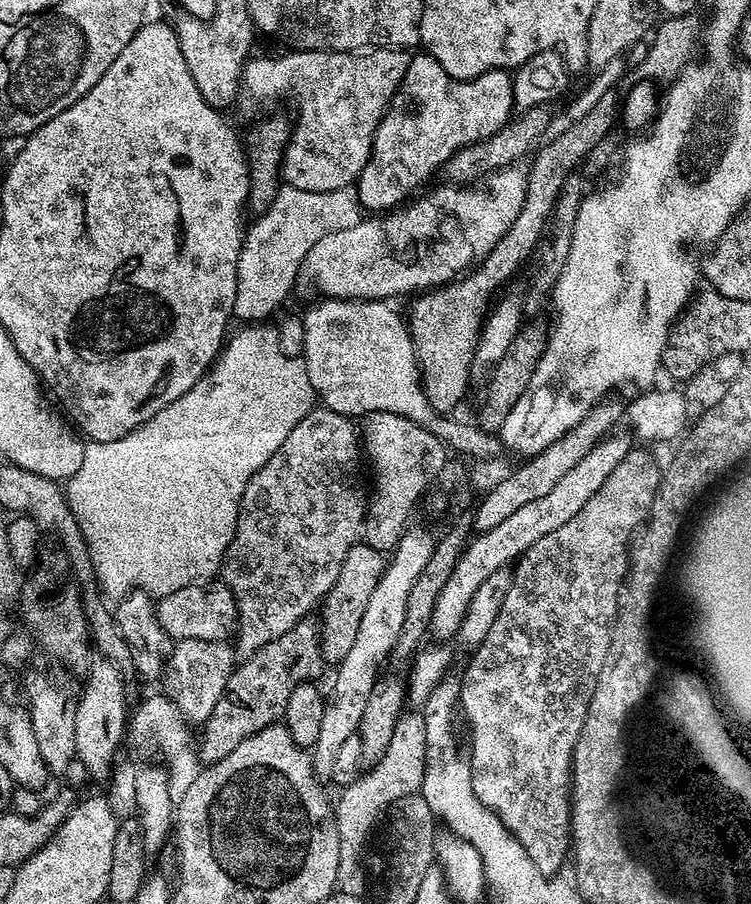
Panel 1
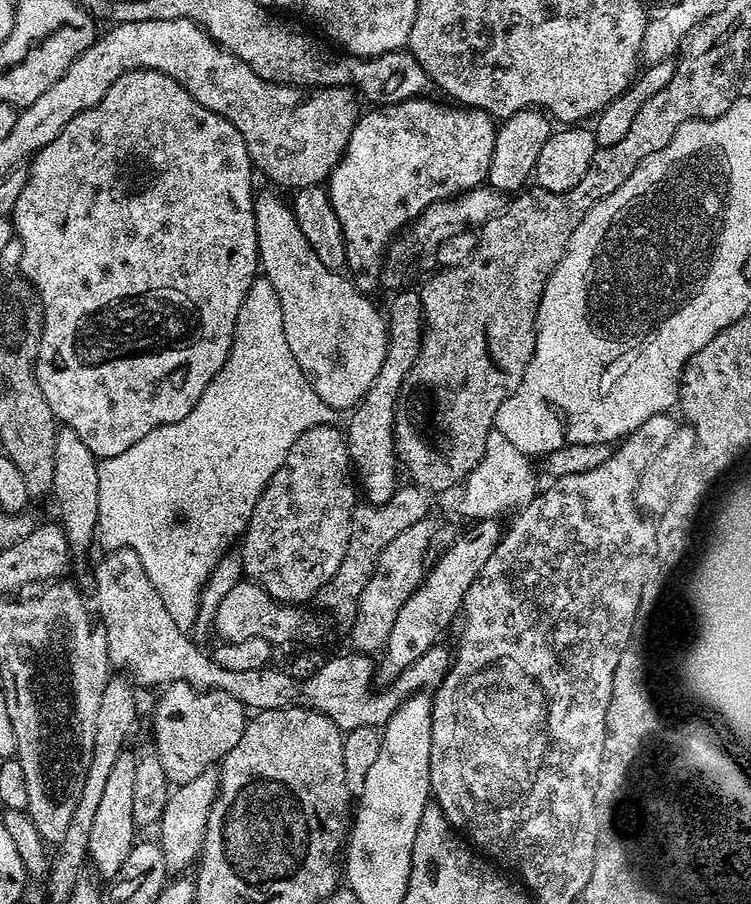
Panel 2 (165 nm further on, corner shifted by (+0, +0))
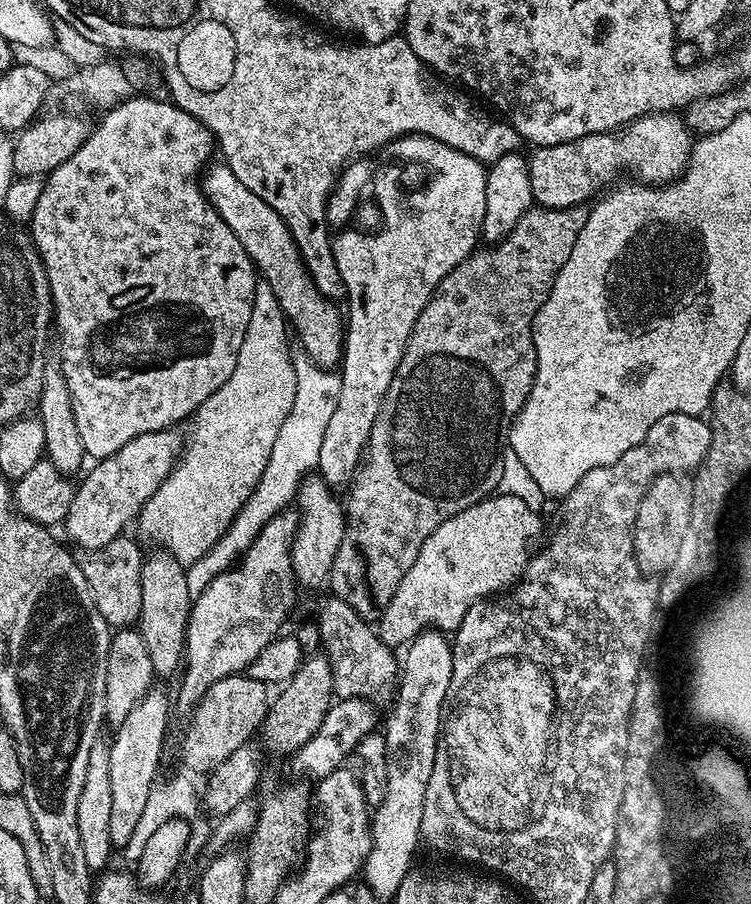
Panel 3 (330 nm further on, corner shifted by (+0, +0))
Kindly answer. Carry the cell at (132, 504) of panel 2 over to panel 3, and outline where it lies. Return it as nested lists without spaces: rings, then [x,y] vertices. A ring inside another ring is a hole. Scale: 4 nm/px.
[[[257,283],[254,294],[254,310],[250,310],[250,326],[246,326],[246,338],[242,338],[242,350],[238,350],[238,362],[234,366],[234,374],[230,374],[230,378],[226,378],[226,382],[222,382],[222,386],[218,386],[218,390],[214,390],[214,394],[210,394],[210,398],[206,398],[206,402],[202,402],[200,409],[194,413],[194,419],[191,421],[191,424],[193,423],[192,433],[186,436],[186,443],[183,445],[176,464],[172,467],[172,473],[158,486],[158,490],[154,490],[154,494],[142,506],[138,517],[141,534],[149,536],[152,540],[157,540],[160,543],[157,545],[163,546],[171,556],[176,556],[180,564],[185,566],[193,564],[194,561],[206,554],[206,550],[210,546],[214,546],[214,542],[230,527],[238,510],[248,501],[254,486],[258,486],[258,478],[262,478],[262,470],[266,470],[270,450],[274,450],[274,438],[278,438],[278,430],[282,430],[282,422],[286,422],[286,414],[290,414],[290,406],[294,406],[296,375],[292,365],[294,352],[293,349],[288,349],[288,336],[290,340],[290,325],[284,319],[284,312],[280,308],[278,298],[274,298],[274,290],[270,290],[270,286],[266,283]]]

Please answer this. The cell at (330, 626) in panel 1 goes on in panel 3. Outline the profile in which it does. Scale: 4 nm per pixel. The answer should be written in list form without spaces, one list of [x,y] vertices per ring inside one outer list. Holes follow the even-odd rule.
[[[493,494],[442,522],[422,542],[414,566],[406,570],[406,578],[385,606],[378,621],[380,641],[396,650],[433,626],[455,633],[470,606],[511,589],[519,580],[530,559],[528,548],[535,549],[545,535],[540,516],[518,497]]]

